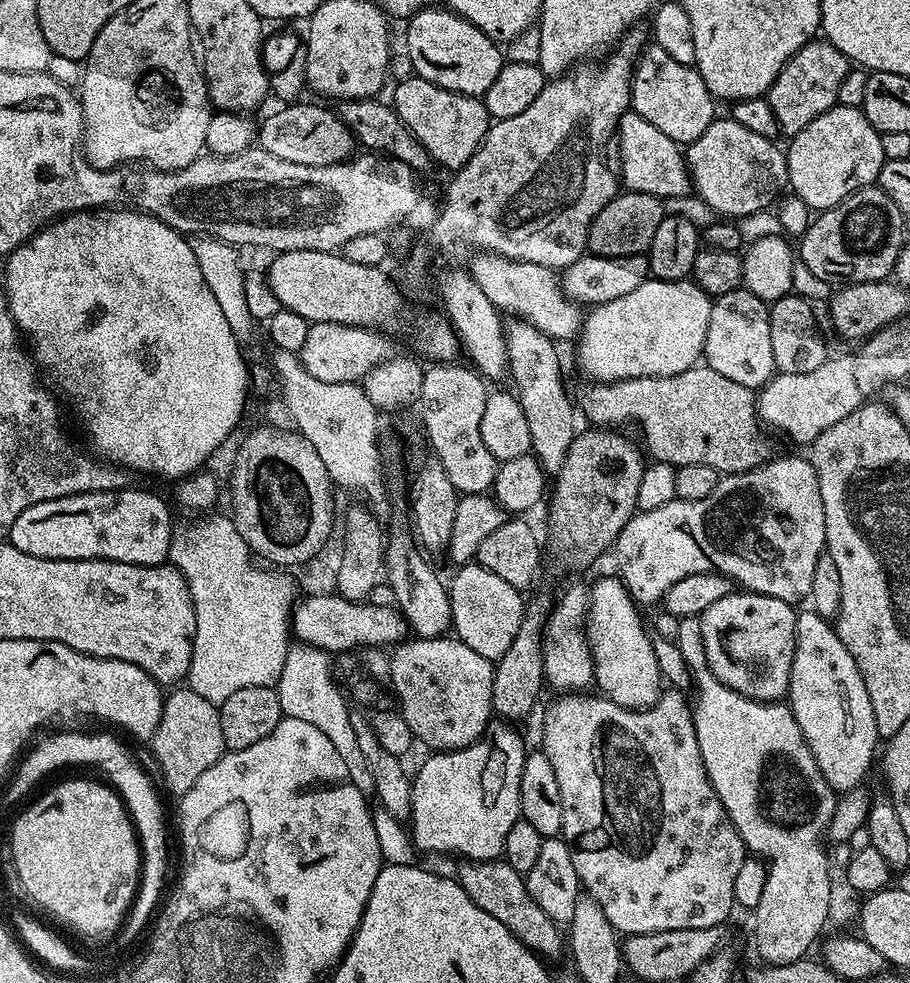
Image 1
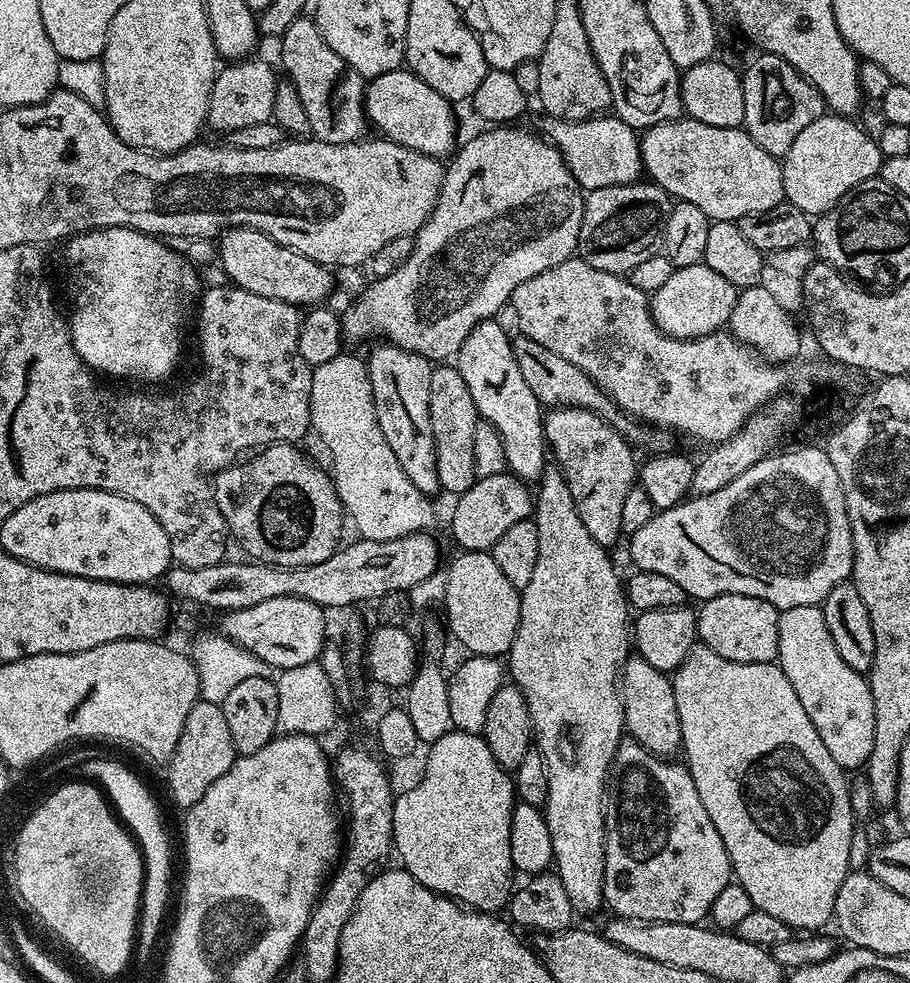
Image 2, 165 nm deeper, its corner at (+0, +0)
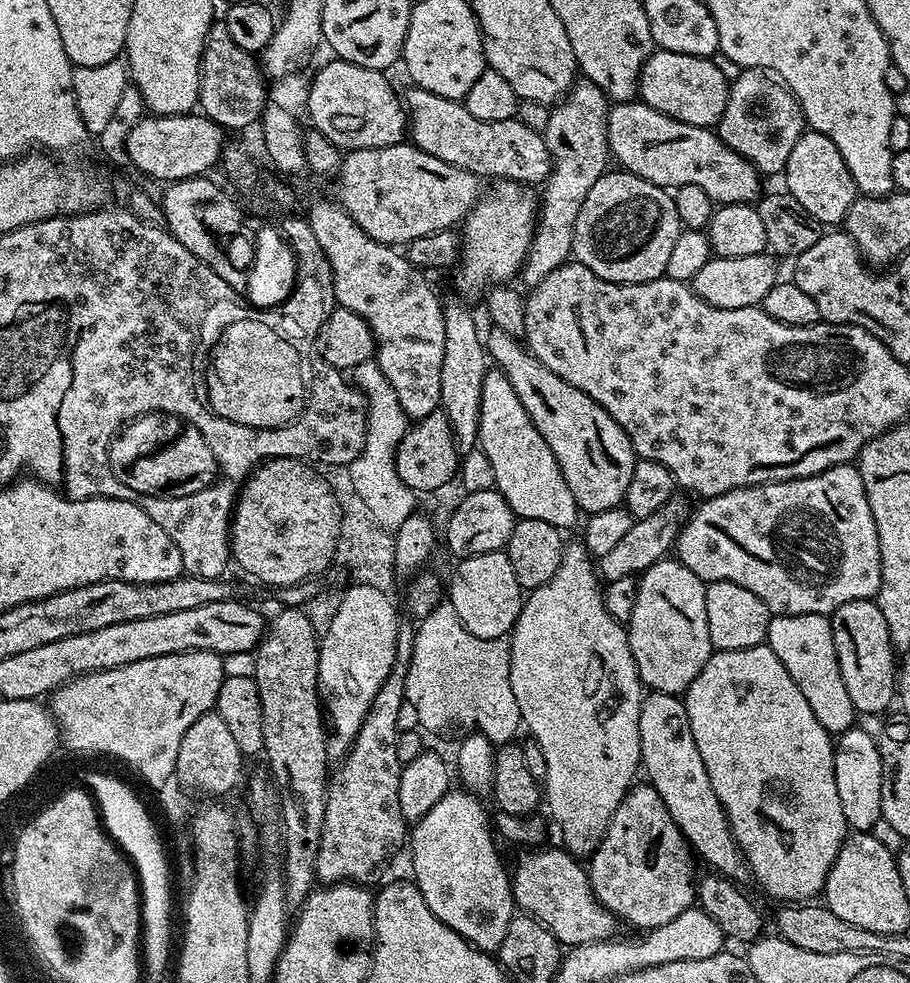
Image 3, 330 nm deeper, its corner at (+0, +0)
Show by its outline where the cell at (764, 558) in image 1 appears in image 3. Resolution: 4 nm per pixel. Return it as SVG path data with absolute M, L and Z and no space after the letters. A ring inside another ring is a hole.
M855 463L839 464L825 472L819 472L797 480L783 480L773 484L759 484L745 488L731 488L726 494L707 497L700 509L693 511L680 529L674 545L675 559L689 567L701 580L711 582L725 580L734 582L762 598L772 616L797 616L798 614L822 614L831 617L838 606L855 600L871 600L882 582L882 558L878 550L878 530L874 526L874 514L870 514L870 502L866 498L866 486L862 484L862 474Z

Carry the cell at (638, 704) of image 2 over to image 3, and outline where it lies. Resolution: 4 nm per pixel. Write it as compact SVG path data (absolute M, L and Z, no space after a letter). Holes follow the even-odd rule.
M649 691L640 701L638 734L643 775L648 775L645 776L647 783L651 784L654 790L658 790L658 798L666 802L666 810L670 810L670 818L674 818L678 830L682 830L682 834L688 839L693 853L712 867L709 869L728 877L733 882L749 879L748 865L744 855L740 853L726 810L722 802L718 802L718 794L714 794L714 786L710 786L710 774L706 774L706 766L702 766L702 754L698 754L698 746L690 730L690 718L686 714L683 699L679 695Z

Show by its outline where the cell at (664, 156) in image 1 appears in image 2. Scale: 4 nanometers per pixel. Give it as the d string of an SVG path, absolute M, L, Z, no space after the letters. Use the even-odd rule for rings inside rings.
M601 114L593 116L591 120L555 120L553 116L541 115L541 120L534 125L535 131L549 144L553 144L562 154L570 174L574 174L576 183L581 189L593 192L606 186L619 184L634 184L641 179L644 172L644 159L640 153L640 136L637 129L626 122L622 122L615 114Z

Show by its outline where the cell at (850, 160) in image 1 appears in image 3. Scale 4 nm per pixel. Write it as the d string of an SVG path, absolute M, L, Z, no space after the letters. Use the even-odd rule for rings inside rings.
M806 130L800 135L798 142L794 142L794 150L790 150L790 158L784 167L782 179L788 183L785 184L787 192L798 198L798 202L809 214L814 214L814 218L818 218L822 226L843 225L850 206L858 199L856 183L846 162L842 162L842 154L838 154L838 146L834 146L834 142L830 142L830 138L826 138L826 134L821 132Z

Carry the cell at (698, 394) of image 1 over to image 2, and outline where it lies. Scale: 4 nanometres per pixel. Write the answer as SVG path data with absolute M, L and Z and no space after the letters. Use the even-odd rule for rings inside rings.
M523 334L512 336L512 349L514 358L518 362L518 371L522 374L526 386L530 386L534 398L540 400L541 405L585 408L601 416L606 423L612 425L625 440L633 445L639 446L645 440L648 443L647 451L649 453L659 454L673 451L673 437L667 431L648 430L644 436L645 425L621 412L613 400L585 372L578 370L578 366L574 366L574 362L566 362L566 358L558 358L558 354L554 354L554 350L546 350L546 346L538 346L538 342L534 342L534 338Z

